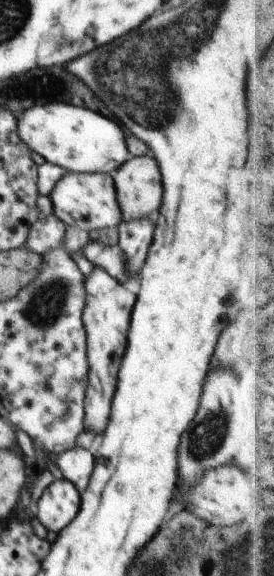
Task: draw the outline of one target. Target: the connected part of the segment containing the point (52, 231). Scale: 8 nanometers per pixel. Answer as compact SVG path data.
M56 216L40 217L30 228L26 246L30 252L41 255L54 250L54 248L60 248L65 230L66 225Z

